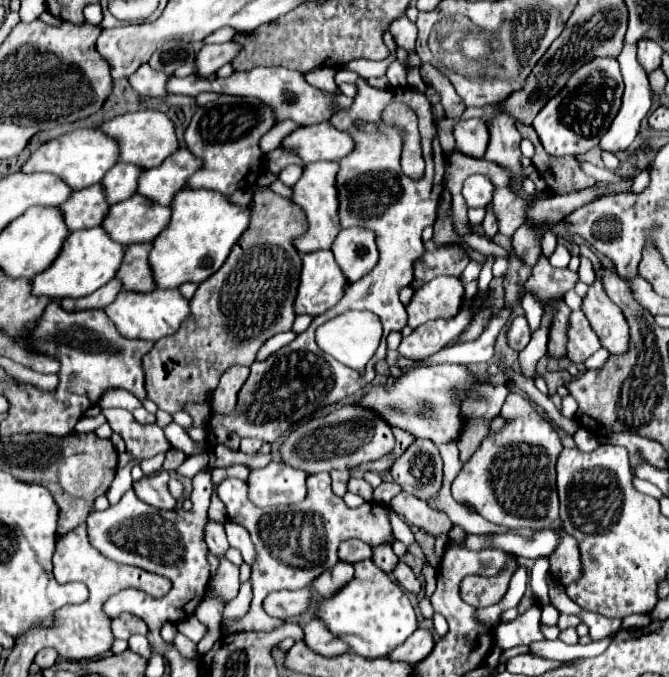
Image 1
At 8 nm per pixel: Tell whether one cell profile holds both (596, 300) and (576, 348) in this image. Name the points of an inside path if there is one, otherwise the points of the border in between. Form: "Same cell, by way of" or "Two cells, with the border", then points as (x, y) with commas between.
Two cells, with the border (581, 310), (583, 310), (585, 317), (589, 320), (593, 331), (597, 334), (602, 348)

